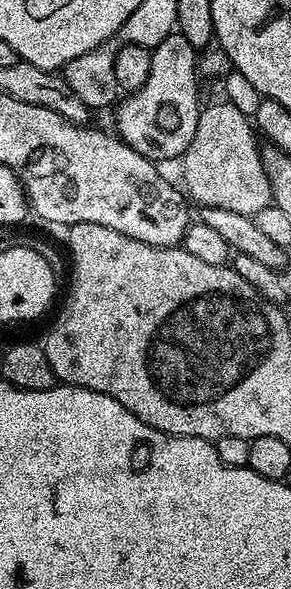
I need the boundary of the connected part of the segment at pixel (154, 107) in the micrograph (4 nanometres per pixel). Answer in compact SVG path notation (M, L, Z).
M175 32L163 39L151 53L146 85L117 105L116 132L132 149L154 162L179 159L189 148L200 117L198 50L184 35Z

